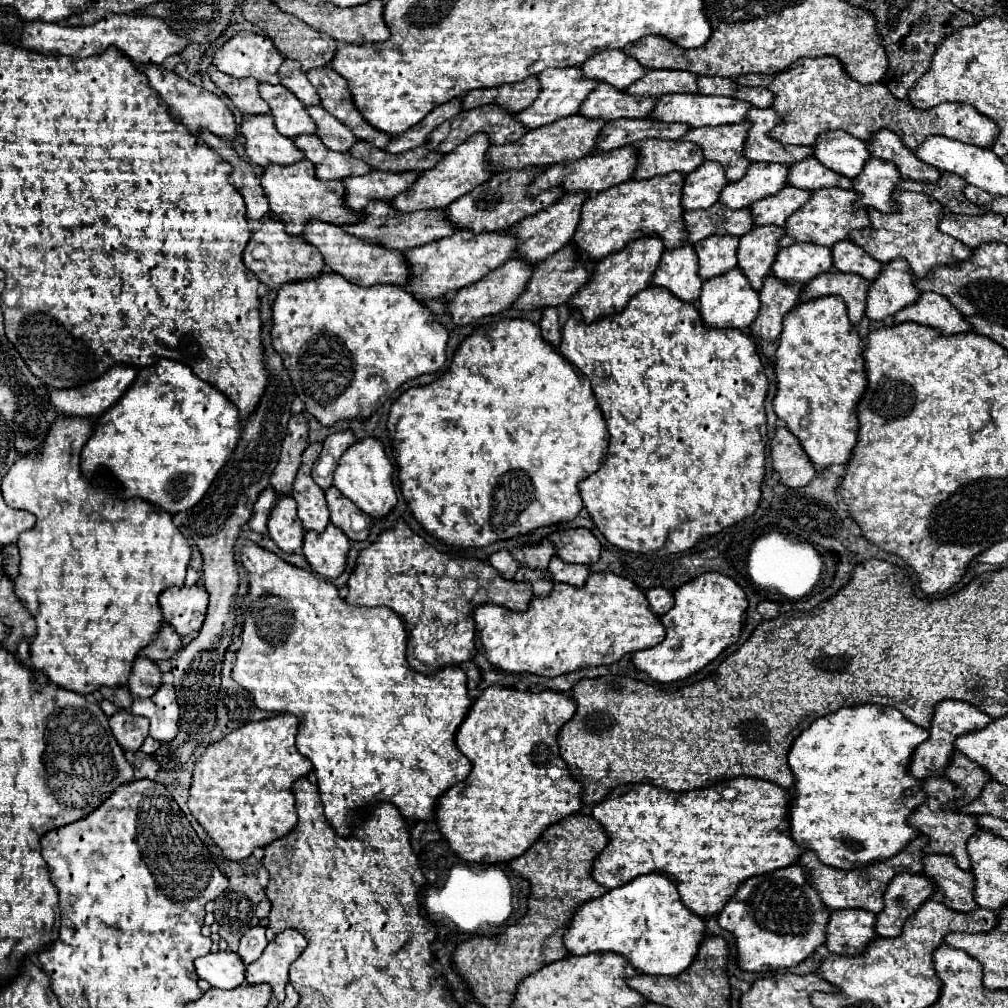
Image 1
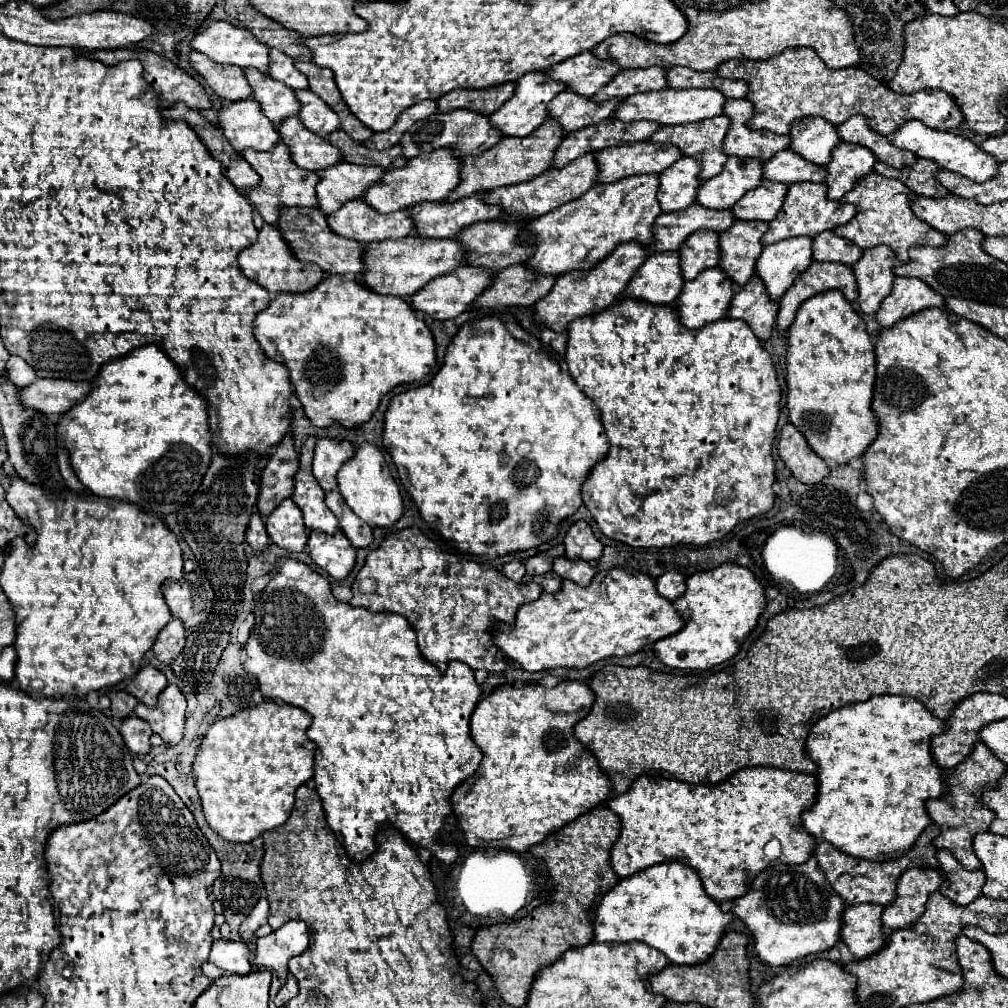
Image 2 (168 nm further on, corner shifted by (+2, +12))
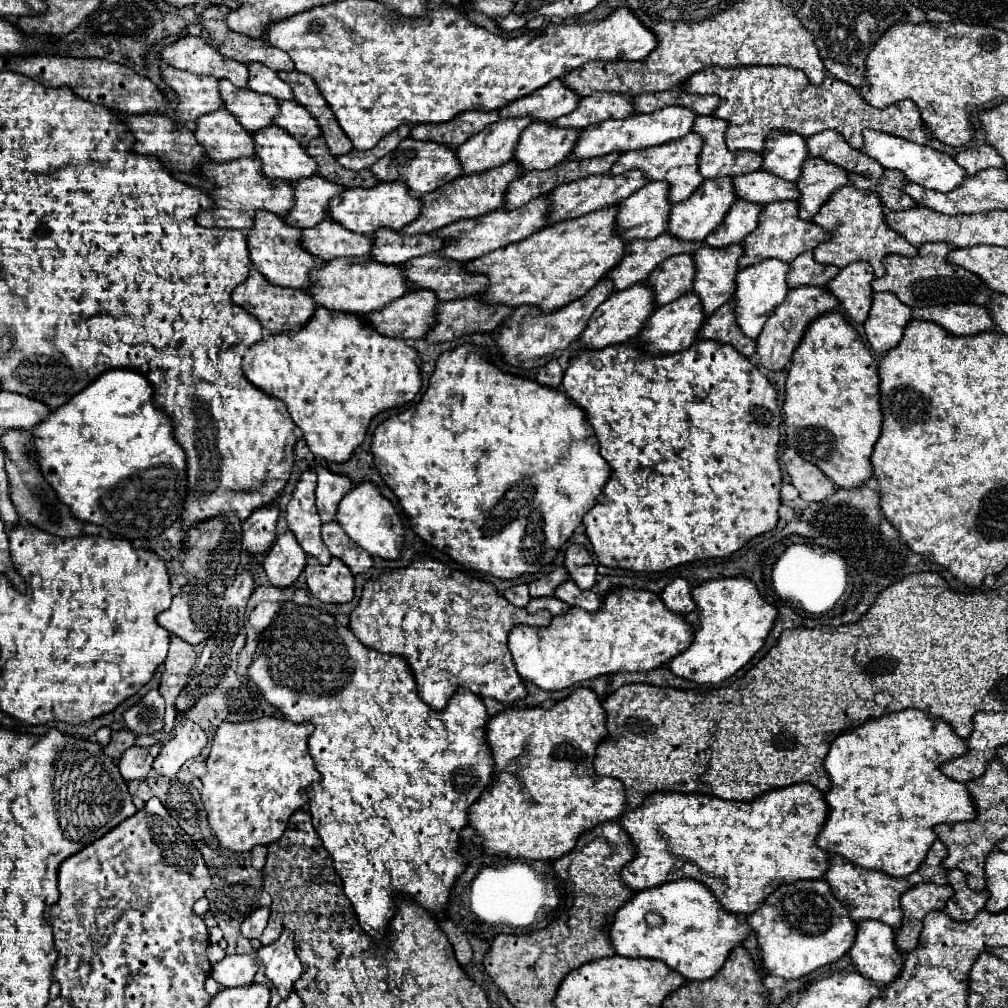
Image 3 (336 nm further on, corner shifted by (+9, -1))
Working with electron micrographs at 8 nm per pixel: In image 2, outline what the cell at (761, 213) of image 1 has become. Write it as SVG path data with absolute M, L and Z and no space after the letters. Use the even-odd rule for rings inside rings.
M763 180L759 188L753 188L751 192L747 192L733 206L733 214L739 220L765 220L765 222L771 222L771 218L775 218L777 210L781 208L785 194L787 194L785 184Z

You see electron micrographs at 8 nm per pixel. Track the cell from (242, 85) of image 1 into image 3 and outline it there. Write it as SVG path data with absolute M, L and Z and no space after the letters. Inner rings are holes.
M168 65L160 69L160 77L178 97L176 115L182 123L196 121L200 115L212 113L222 107L218 81L212 77L192 75L188 71L178 71Z

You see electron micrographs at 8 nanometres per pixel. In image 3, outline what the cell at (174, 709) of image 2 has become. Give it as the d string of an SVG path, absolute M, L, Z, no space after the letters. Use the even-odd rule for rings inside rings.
M176 717L176 737L162 747L162 753L154 759L154 771L164 777L172 777L180 767L198 757L206 747L206 733L186 717Z

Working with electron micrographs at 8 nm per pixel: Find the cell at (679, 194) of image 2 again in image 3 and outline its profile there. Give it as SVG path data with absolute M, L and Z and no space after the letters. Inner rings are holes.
M654 181L618 205L616 227L620 227L620 235L628 241L654 239L666 231L668 215L668 183Z

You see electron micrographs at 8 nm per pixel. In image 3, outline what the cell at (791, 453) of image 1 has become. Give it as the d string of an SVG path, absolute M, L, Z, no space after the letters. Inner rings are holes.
M786 449L782 453L782 463L786 465L788 475L792 477L792 485L800 491L804 501L824 501L826 497L836 493L836 485L828 479L816 465L802 459L794 449Z

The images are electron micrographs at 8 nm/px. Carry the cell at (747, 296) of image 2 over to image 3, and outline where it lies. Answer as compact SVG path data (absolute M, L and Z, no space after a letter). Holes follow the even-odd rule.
M734 299L724 303L708 319L704 319L704 327L700 327L700 339L708 339L708 341L716 341L716 343L728 343L736 351L740 351L740 355L752 357L756 353L756 341L748 339L738 329L732 303L734 303Z

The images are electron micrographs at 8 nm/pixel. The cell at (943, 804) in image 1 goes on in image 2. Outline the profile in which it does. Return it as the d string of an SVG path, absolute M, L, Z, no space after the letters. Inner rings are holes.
M977 742L971 750L971 754L967 756L967 760L959 762L959 766L955 766L947 776L945 776L945 788L947 788L947 796L939 796L933 800L925 802L927 814L929 818L939 824L941 832L939 836L935 836L935 848L947 848L955 854L955 858L959 858L959 862L967 868L967 870L977 870L981 868L981 862L977 860L975 852L973 852L973 836L977 832L985 832L989 830L991 820L995 818L995 814L983 806L981 802L981 794L985 790L995 788L997 780L1005 774L1003 770L1007 770L1007 766L991 752L987 750L987 746L983 742Z

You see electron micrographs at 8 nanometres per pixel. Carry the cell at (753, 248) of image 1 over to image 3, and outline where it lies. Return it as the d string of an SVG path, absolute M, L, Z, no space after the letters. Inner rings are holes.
M702 245L694 251L696 275L692 293L700 295L706 317L732 299L736 289L738 257L742 253L742 245L730 245L726 249L712 249Z

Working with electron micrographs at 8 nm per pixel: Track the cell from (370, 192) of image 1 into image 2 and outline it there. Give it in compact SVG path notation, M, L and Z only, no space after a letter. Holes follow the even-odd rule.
M339 162L319 172L319 210L323 210L323 214L331 214L339 210L347 200L361 198L377 180L383 178L385 172L387 170L379 170L379 166L359 166L349 162Z

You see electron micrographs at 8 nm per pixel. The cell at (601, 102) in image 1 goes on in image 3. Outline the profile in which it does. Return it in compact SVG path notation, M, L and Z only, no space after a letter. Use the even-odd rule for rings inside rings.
M530 123L530 127L520 135L512 159L518 163L522 173L550 169L566 159L578 135L580 131L576 129L558 129L548 123Z

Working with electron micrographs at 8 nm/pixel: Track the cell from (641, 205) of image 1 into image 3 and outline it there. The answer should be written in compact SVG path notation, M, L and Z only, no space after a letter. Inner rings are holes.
M616 205L604 207L578 219L544 227L544 231L536 231L520 243L466 263L466 271L488 277L488 285L480 293L488 303L506 303L510 307L536 305L540 311L556 311L586 295L624 257L626 241L614 229L616 211Z

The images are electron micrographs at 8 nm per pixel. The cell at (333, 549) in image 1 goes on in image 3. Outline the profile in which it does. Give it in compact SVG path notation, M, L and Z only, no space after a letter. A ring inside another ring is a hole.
M308 557L304 575L310 593L322 603L340 605L354 599L354 577L336 557L330 561L330 565L320 565L316 557Z

